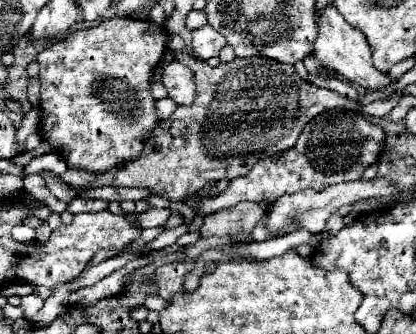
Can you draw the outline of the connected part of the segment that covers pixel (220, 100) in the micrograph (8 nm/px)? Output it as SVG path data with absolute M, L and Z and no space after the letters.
M169 35L169 49L173 51L179 63L191 69L193 79L195 79L195 89L197 89L195 101L191 105L179 105L169 119L159 121L135 161L127 161L123 165L117 165L97 175L89 173L87 169L73 167L73 169L67 169L63 175L59 175L61 181L71 185L73 189L89 189L89 187L103 187L103 185L141 187L169 201L183 201L187 195L203 189L211 181L221 181L221 179L231 181L235 177L243 177L257 161L275 157L291 149L299 133L303 131L303 127L315 115L327 109L335 109L335 107L347 107L347 109L351 107L351 101L335 91L311 84L302 86L305 81L297 80L293 65L283 65L279 61L253 55L253 57L235 57L229 63L219 63L217 67L209 67L205 61L191 57L187 49L183 47L183 39L177 35Z

